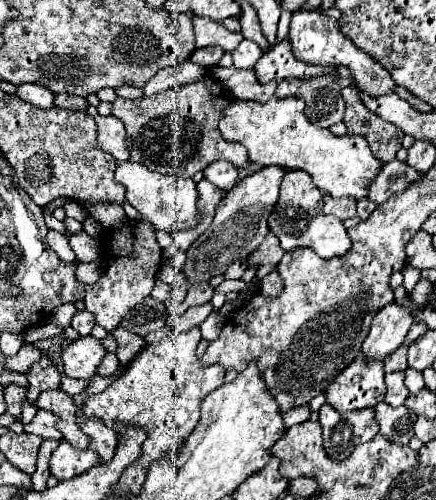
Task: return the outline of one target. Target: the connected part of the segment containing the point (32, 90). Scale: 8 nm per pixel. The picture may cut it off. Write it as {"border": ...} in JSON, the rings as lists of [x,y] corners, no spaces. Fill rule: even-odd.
{"border":[[[18,84],[16,86],[16,96],[22,98],[24,102],[30,102],[30,104],[34,104],[38,108],[44,108],[44,110],[54,106],[54,94],[40,84]]]}

